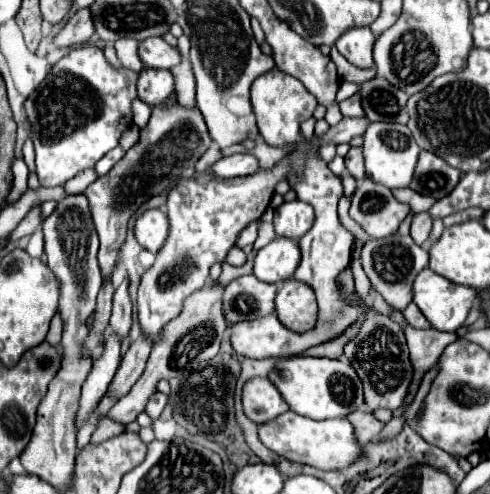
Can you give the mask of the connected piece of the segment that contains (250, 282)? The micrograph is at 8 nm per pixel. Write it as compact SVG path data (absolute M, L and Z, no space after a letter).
M244 275L234 279L222 297L224 319L228 325L264 317L274 311L276 285L258 281L254 275Z

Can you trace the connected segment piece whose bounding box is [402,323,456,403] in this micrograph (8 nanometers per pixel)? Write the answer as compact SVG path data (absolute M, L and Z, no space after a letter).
M408 323L402 325L402 331L404 331L406 341L408 341L412 365L416 367L414 383L412 383L412 393L406 399L406 403L410 403L412 397L416 395L416 391L418 391L418 385L420 385L424 373L432 365L436 365L436 361L438 361L440 353L444 351L444 347L448 343L456 341L456 333L442 333L442 331L436 331L434 327L430 327L430 329L416 329L416 327L410 327Z

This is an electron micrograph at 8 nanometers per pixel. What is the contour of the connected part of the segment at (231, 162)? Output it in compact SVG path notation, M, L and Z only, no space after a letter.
M230 155L230 157L222 157L220 161L216 161L212 165L212 171L220 177L244 177L244 175L252 175L260 169L258 159L254 155Z

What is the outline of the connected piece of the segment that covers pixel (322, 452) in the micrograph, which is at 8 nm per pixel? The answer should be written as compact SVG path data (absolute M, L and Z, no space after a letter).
M286 411L284 415L272 419L272 423L264 423L258 429L260 441L270 447L272 451L276 451L278 455L302 463L302 465L310 465L322 471L336 471L336 469L344 469L352 463L358 461L358 457L364 455L364 449L358 445L356 441L356 433L352 423L348 423L348 419L326 419L326 421L312 421L308 417L296 415L294 411Z

